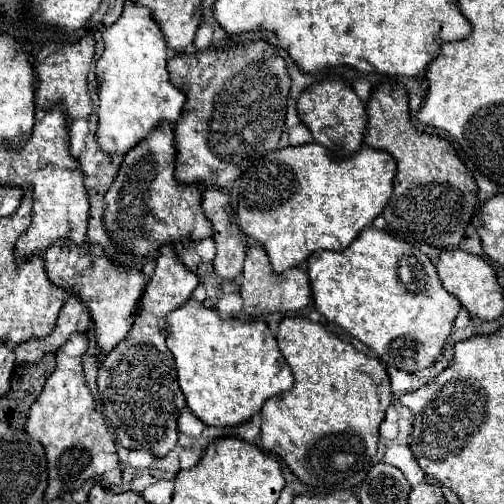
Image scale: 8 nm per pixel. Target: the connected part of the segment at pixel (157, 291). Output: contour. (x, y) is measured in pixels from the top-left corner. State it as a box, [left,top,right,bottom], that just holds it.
[97,246,199,456]

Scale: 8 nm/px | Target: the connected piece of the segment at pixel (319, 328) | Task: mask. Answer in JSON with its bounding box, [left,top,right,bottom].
[261,316,391,490]

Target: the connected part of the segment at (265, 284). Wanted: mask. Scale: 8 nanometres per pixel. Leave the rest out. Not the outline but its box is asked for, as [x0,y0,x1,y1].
[241,244,311,318]

